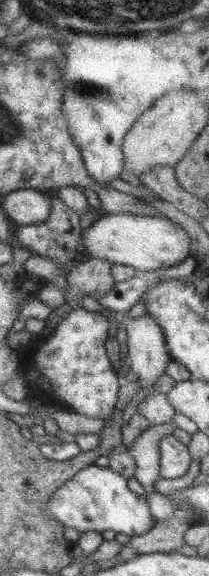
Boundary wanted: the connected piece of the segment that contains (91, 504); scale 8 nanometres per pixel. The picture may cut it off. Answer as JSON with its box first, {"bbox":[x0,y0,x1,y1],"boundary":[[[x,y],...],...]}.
{"bbox":[45,464,155,536],"boundary":[[[90,464],[79,470],[56,489],[45,508],[47,516],[53,516],[65,528],[76,529],[79,533],[111,530],[128,536],[140,536],[155,527],[155,518],[145,496],[132,492],[128,488],[127,478],[109,466],[102,468]]]}

